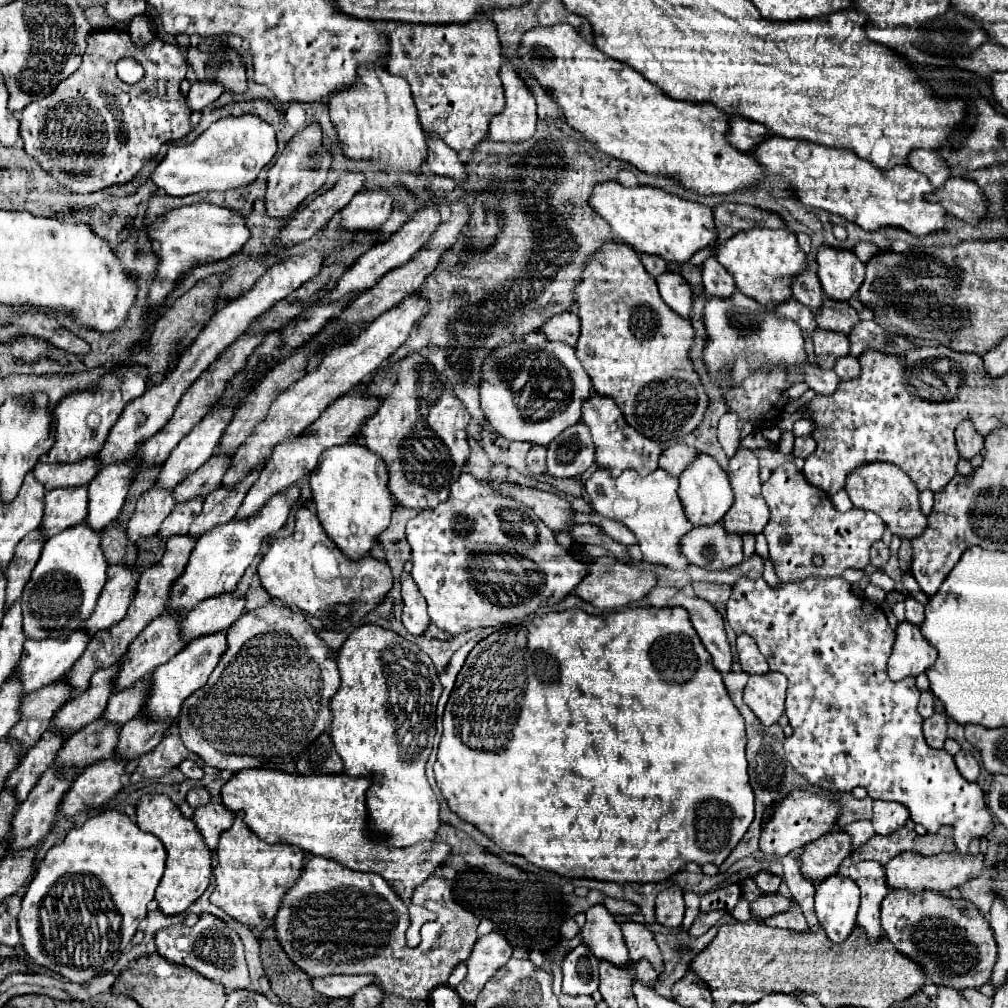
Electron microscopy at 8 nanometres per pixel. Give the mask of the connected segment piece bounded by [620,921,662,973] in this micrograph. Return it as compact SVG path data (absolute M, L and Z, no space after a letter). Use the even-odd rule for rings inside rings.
M622 921L620 929L624 933L630 959L648 959L654 965L654 969L662 973L662 955L654 941L654 935L646 929L646 925L636 923L636 921Z

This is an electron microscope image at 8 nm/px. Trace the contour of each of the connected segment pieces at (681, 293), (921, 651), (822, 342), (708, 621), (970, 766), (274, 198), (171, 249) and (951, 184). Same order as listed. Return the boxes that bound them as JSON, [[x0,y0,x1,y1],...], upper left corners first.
[[656,271,692,319],[888,621,938,681],[812,329,848,369],[672,591,734,675],[954,749,980,781],[266,125,330,217],[148,203,248,309],[926,177,986,221]]

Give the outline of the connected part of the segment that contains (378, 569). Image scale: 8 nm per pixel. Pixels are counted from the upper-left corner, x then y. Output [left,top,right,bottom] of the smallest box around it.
[258,507,392,631]

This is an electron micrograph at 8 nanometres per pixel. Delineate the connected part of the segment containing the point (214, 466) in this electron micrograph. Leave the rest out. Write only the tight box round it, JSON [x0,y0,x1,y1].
[172,453,230,505]

